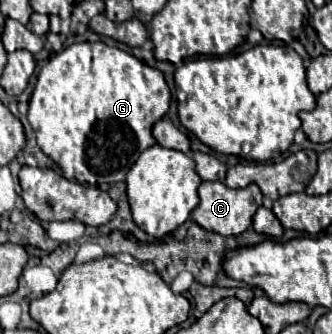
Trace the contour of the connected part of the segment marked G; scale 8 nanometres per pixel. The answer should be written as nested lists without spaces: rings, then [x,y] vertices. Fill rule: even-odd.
[[[82,42],[54,54],[48,64],[42,66],[30,98],[28,122],[36,132],[38,146],[60,166],[64,178],[102,186],[124,180],[132,162],[136,162],[148,146],[156,144],[152,126],[168,112],[168,106],[170,90],[160,70],[104,42]]]

